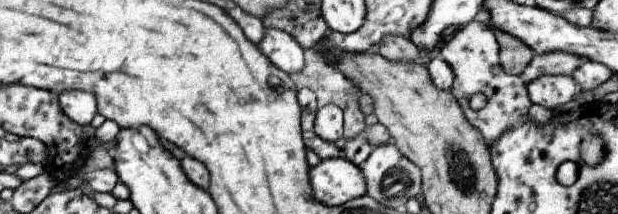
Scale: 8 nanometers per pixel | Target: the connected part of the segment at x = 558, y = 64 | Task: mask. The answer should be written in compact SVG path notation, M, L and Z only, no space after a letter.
M564 51L535 54L520 76L524 74L530 82L544 75L571 75L586 61L588 59Z

